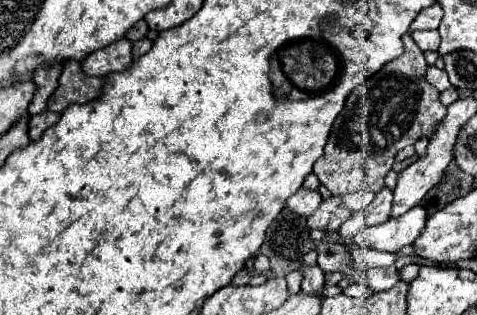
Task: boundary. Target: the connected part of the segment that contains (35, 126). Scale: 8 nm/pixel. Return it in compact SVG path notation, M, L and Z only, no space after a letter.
M50 110L42 112L42 114L34 114L30 116L30 122L28 122L28 134L30 134L30 140L38 140L42 136L42 132L46 128L50 128L52 124L56 124L60 120L60 114L54 114Z

